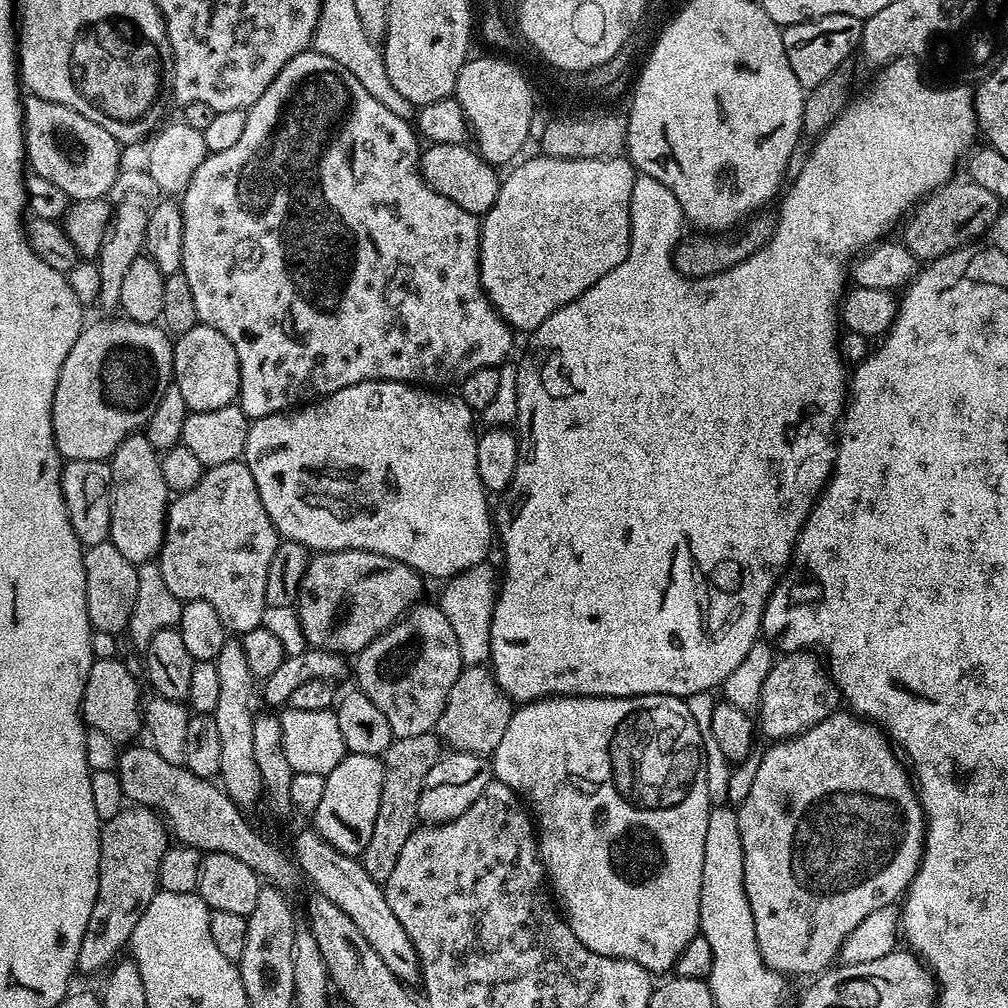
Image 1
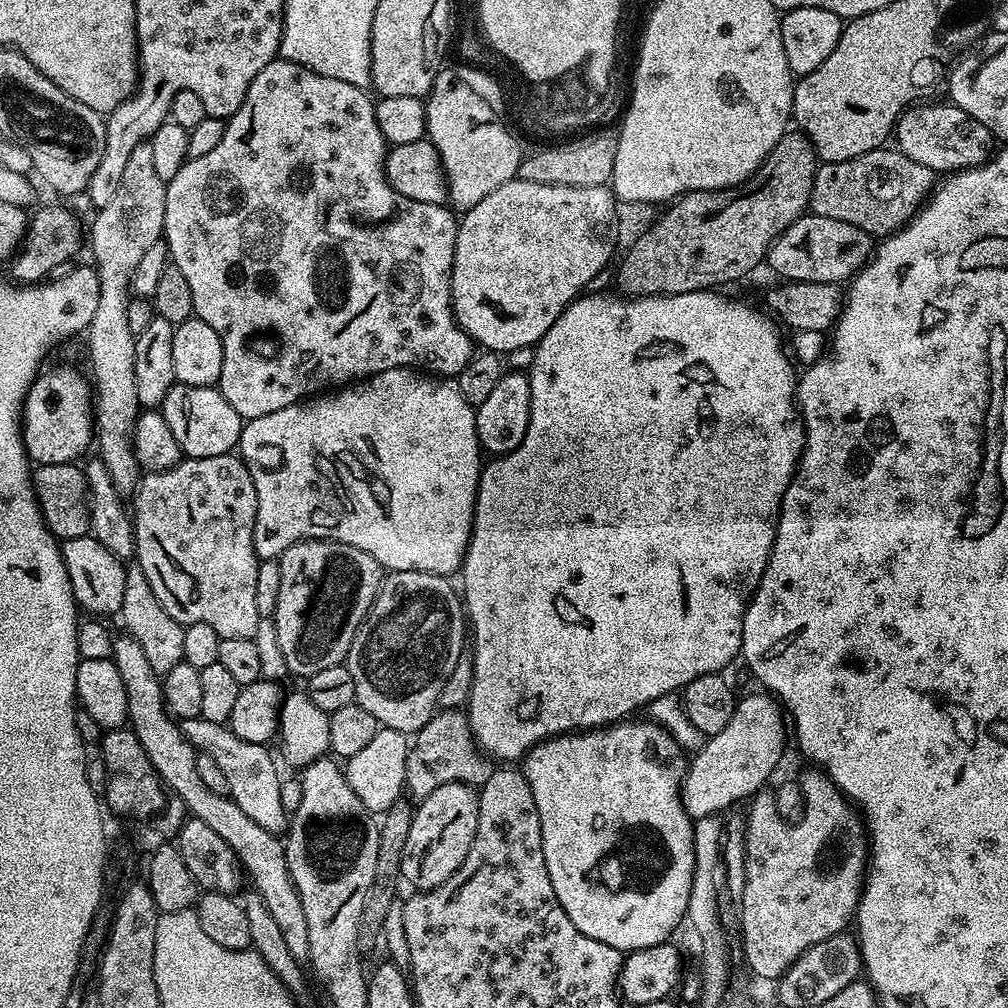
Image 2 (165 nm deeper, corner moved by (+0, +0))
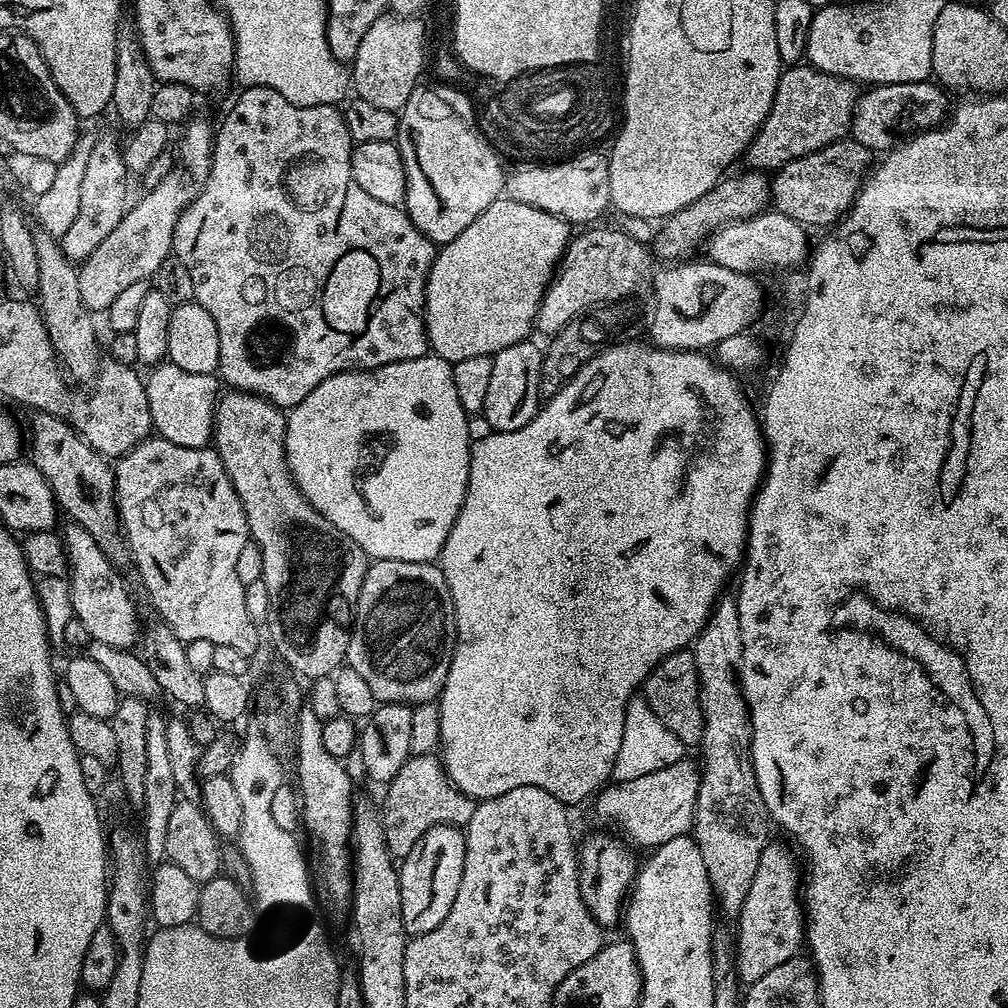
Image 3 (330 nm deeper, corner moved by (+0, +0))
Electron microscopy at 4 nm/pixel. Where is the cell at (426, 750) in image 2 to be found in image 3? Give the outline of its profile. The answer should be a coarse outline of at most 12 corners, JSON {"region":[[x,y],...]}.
{"region":[[410,755],[387,781],[388,853],[403,858],[439,824],[466,826],[477,801],[439,755]]}

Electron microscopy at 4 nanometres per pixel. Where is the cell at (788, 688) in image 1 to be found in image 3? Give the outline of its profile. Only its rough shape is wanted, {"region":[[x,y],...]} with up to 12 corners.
{"region":[[685,758],[612,782],[596,816],[655,850],[691,833],[699,785]]}

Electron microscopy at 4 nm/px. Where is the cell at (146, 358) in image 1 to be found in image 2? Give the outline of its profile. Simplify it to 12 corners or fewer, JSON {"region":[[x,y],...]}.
{"region":[[41,371],[24,399],[24,453],[70,464],[94,440],[90,380]]}

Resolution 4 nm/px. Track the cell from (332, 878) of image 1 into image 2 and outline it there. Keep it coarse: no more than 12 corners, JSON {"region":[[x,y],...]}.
{"region":[[179,721],[214,758],[227,795],[258,826],[283,833],[281,773],[265,745],[227,724]]}

